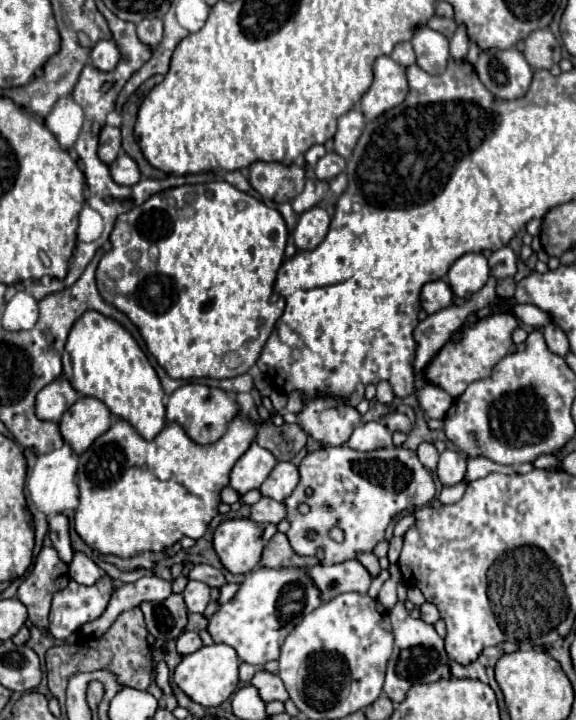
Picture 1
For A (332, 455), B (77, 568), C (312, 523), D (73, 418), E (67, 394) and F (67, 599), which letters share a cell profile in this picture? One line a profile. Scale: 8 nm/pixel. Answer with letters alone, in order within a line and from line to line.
A C
B
D
E
F

